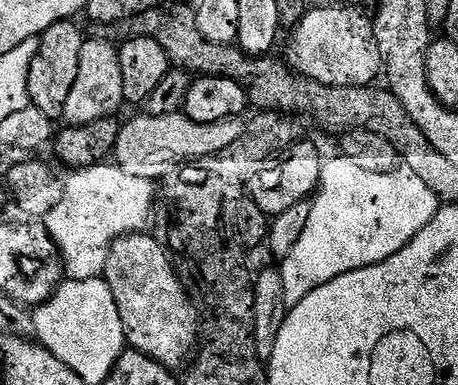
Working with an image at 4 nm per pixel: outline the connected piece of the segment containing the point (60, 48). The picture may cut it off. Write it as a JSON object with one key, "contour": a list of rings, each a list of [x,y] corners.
{"contour":[[[73,20],[51,24],[37,39],[35,60],[31,60],[31,72],[27,72],[27,92],[29,104],[39,108],[43,116],[54,120],[64,119],[67,99],[71,88],[79,76],[79,56],[83,53],[83,44],[87,41],[83,30]]]}

